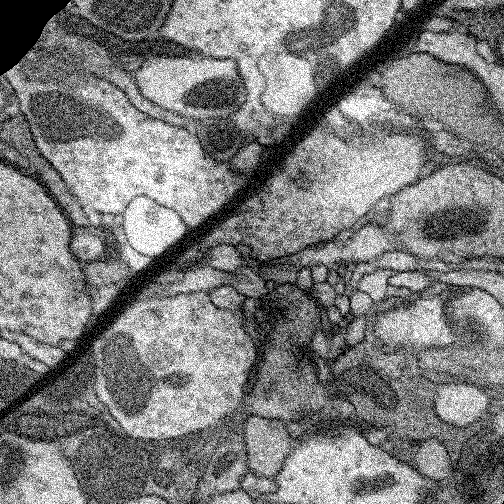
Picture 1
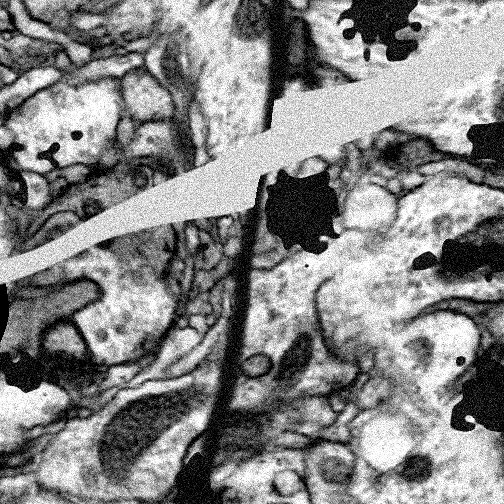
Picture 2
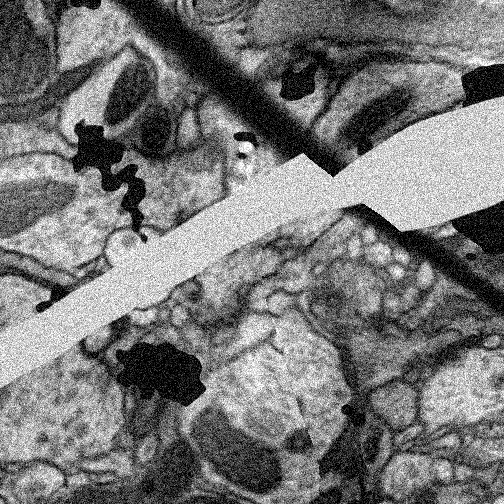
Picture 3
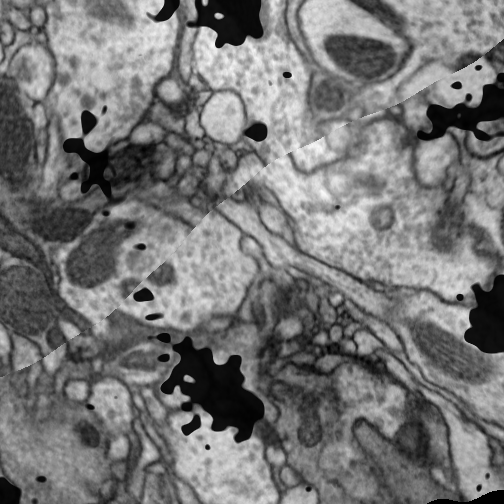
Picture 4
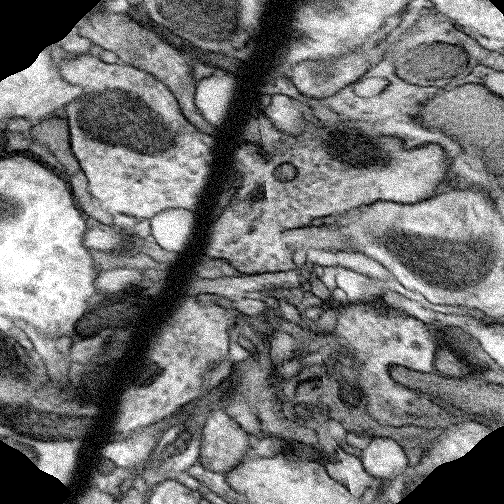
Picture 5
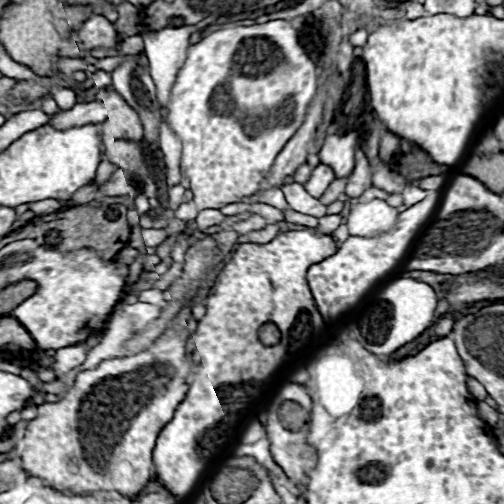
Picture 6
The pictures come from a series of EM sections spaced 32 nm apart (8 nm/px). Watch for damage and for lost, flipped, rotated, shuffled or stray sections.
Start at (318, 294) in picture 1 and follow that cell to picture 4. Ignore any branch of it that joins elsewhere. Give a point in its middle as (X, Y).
(326, 314)

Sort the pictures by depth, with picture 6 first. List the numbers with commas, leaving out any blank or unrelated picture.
6, 2, 5, 4, 3, 1

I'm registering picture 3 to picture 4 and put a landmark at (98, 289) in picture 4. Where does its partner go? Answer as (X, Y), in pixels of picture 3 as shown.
(288, 475)

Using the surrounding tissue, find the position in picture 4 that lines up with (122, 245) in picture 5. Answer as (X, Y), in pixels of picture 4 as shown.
(178, 104)

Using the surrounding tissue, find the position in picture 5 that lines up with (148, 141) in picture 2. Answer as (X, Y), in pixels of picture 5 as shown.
(260, 420)

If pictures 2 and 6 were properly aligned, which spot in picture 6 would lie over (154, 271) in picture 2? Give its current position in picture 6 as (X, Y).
(100, 261)

